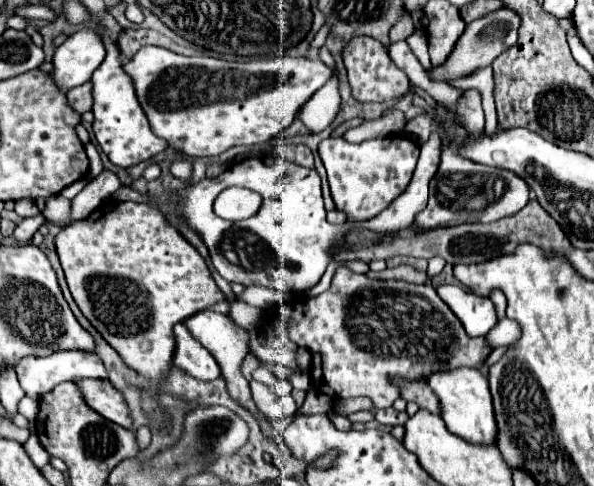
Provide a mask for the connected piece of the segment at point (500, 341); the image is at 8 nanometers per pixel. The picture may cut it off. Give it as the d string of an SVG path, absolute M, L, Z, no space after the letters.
M504 317L492 327L492 331L486 335L486 339L492 347L500 347L500 345L514 343L514 339L518 339L518 335L520 335L518 323L514 323L514 319Z

